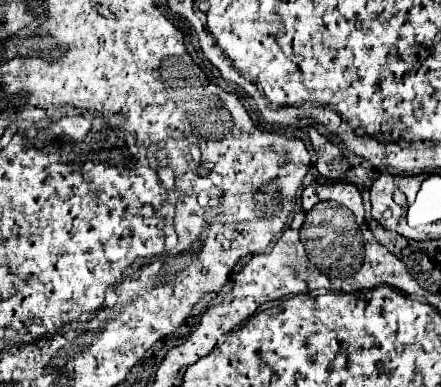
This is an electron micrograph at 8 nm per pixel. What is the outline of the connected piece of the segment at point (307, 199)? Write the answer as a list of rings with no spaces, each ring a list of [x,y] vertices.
[[[337,181],[337,183],[311,183],[305,187],[301,195],[303,212],[317,207],[317,203],[341,203],[341,207],[349,207],[353,215],[363,215],[361,193],[353,183]]]

